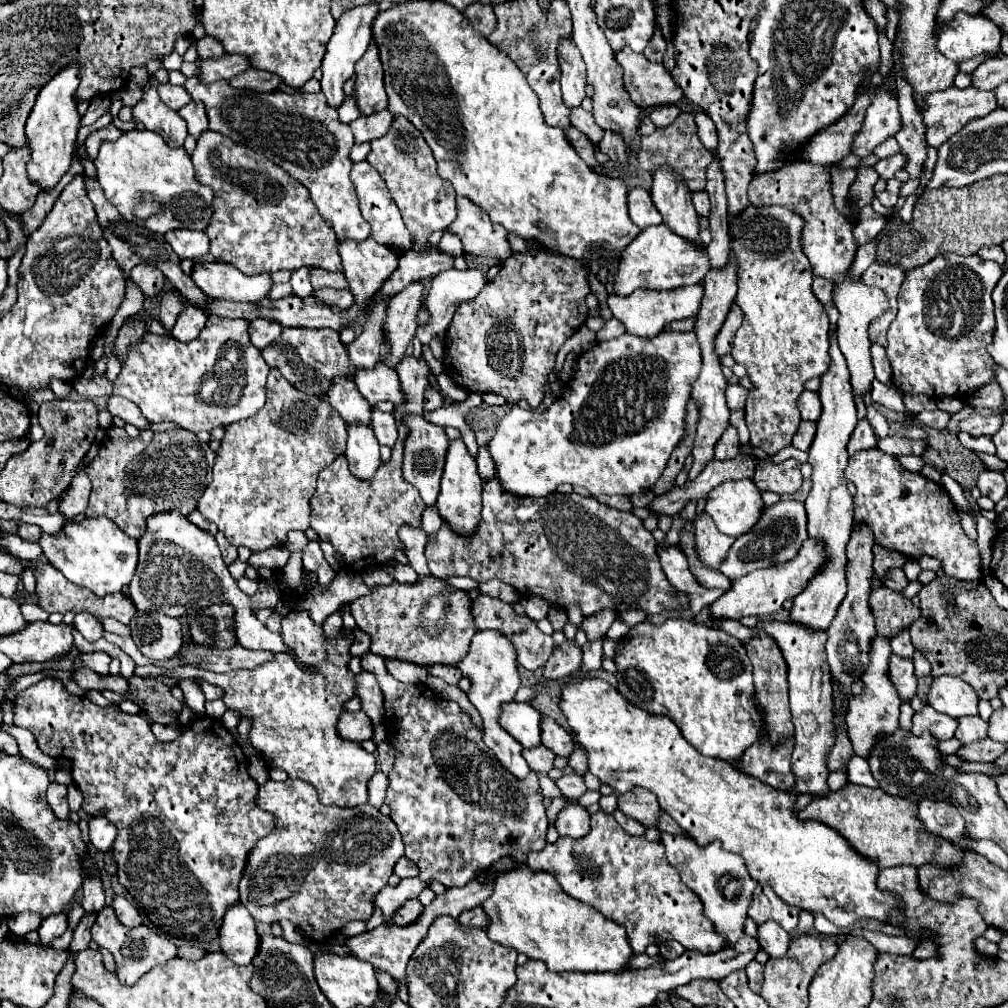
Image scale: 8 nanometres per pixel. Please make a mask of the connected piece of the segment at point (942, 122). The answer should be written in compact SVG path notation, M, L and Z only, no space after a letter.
M950 86L948 90L942 90L942 92L934 92L926 98L926 108L922 112L922 118L924 118L924 124L928 128L928 146L932 148L938 148L942 142L946 142L952 134L956 134L958 130L962 130L970 120L974 118L984 118L988 116L992 110L998 108L998 100L996 100L996 94L994 92L984 92L984 90L978 90L974 86L966 88L966 90L960 90L956 86Z

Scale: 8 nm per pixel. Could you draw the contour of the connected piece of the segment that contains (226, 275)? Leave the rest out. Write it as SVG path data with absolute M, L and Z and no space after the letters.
M198 262L190 274L194 284L210 298L224 298L236 302L260 302L272 286L270 274L246 276L226 262Z

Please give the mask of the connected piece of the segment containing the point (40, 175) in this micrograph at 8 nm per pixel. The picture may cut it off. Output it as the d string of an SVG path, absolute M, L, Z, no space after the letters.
M68 66L60 70L40 92L36 104L26 120L26 138L30 148L30 162L28 162L28 178L40 190L54 188L60 178L70 170L74 140L80 126L80 114L76 110L74 92L80 84L78 66Z

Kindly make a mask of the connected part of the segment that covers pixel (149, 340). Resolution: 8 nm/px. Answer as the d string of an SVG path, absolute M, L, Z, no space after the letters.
M212 316L210 324L200 330L192 342L180 342L172 336L156 336L146 332L140 344L130 346L120 374L114 380L114 394L132 400L148 422L174 422L190 432L212 430L232 422L250 418L266 402L266 376L270 372L260 350L250 342L248 320L228 320Z

